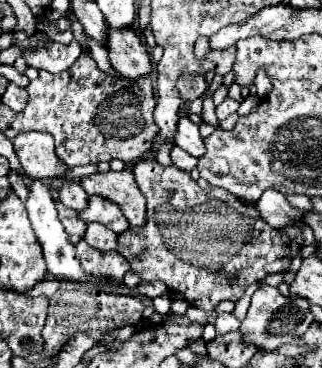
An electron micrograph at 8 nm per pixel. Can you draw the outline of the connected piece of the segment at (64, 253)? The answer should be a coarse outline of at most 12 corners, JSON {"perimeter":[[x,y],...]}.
{"perimeter":[[33,181],[27,213],[49,273],[99,289],[123,281],[81,273],[51,191]]}

